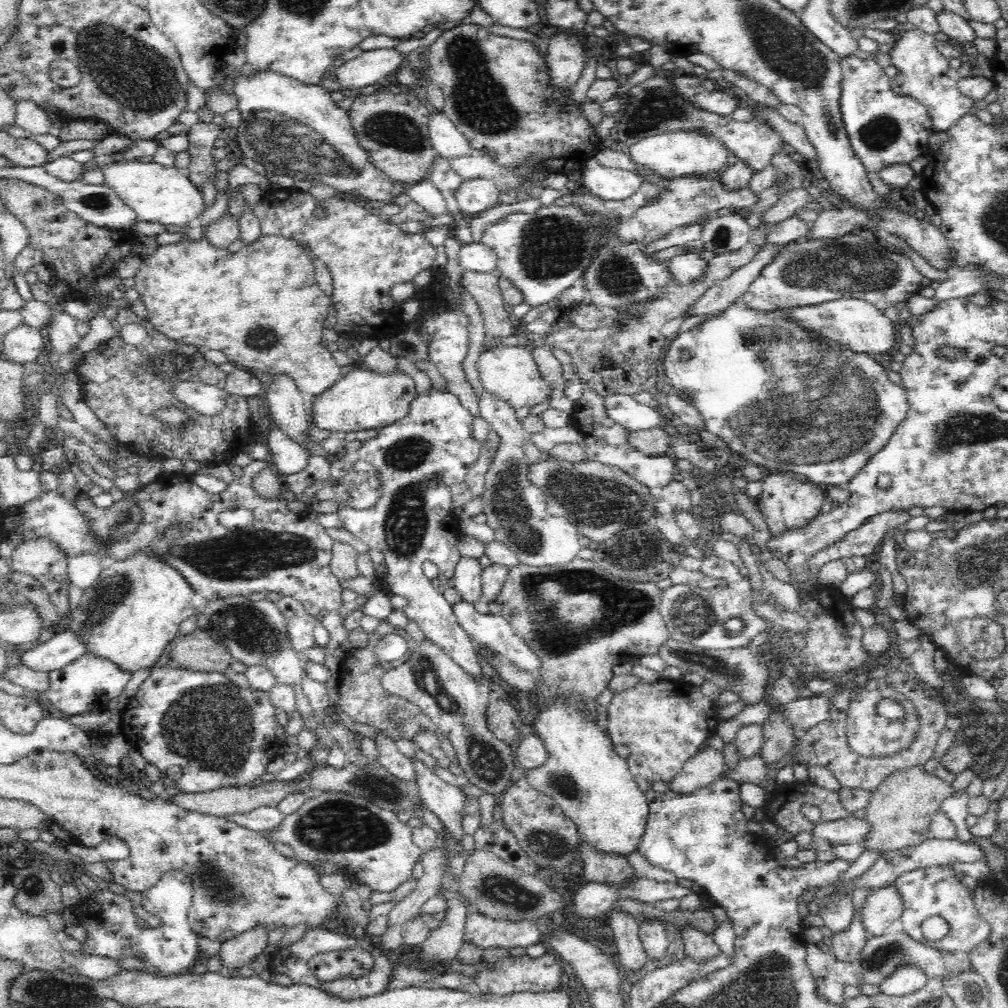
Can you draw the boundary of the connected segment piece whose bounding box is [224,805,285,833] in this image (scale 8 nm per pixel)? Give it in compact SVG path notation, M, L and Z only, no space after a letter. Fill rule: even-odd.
M260 805L247 811L228 813L224 817L240 826L263 833L272 830L272 827L275 827L284 815L277 806Z

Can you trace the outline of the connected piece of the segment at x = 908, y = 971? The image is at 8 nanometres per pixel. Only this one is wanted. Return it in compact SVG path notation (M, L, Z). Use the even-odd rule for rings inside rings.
M902 963L898 968L894 968L894 972L890 972L880 986L881 991L893 995L908 994L910 992L920 991L926 985L926 970L918 963Z

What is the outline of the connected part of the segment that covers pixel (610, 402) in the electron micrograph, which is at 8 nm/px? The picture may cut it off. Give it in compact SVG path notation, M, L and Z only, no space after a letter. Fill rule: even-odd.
M610 394L605 397L606 412L619 426L630 432L651 430L665 422L659 407L651 408L636 402L626 394Z

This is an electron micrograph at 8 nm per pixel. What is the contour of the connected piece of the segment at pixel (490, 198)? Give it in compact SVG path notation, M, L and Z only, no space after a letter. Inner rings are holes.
M476 179L463 180L455 193L461 212L476 216L499 204L500 191L494 181Z

